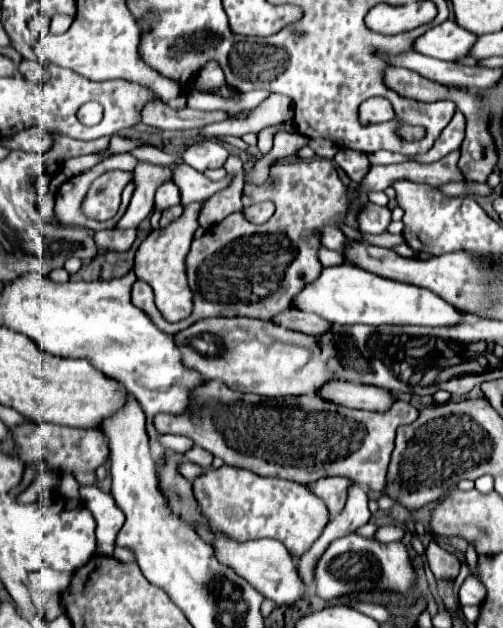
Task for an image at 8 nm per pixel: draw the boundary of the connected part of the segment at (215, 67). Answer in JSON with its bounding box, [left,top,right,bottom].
[197,61,225,91]

